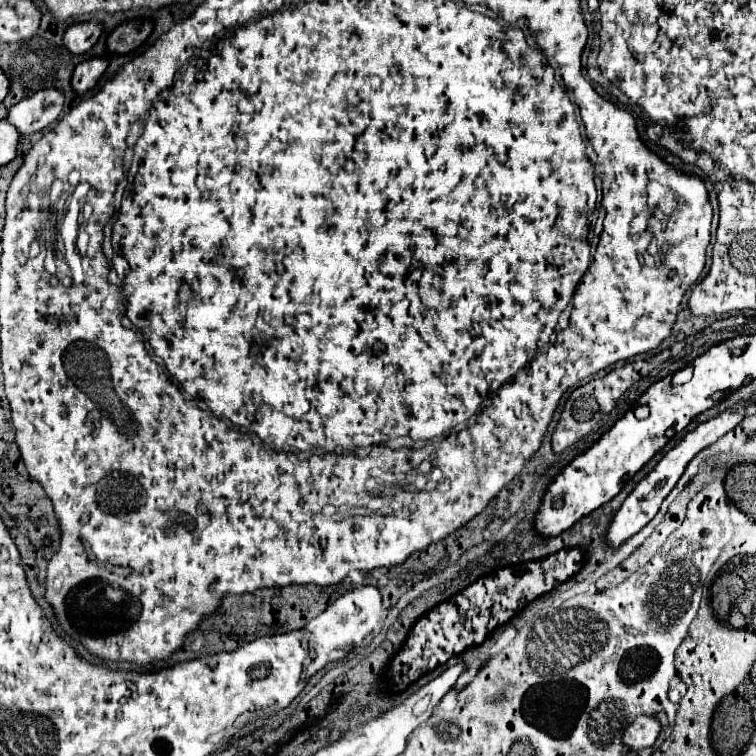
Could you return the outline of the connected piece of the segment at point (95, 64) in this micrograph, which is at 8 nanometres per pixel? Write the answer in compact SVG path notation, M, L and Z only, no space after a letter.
M92 58L92 60L84 60L82 64L78 64L74 74L72 74L74 92L86 94L88 90L92 90L98 84L106 66L108 66L108 62L104 58Z

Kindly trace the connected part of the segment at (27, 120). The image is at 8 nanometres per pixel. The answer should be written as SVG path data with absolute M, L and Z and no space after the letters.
M40 90L30 98L18 102L6 116L6 120L18 128L20 136L30 136L34 132L50 126L64 108L64 96L58 90Z

